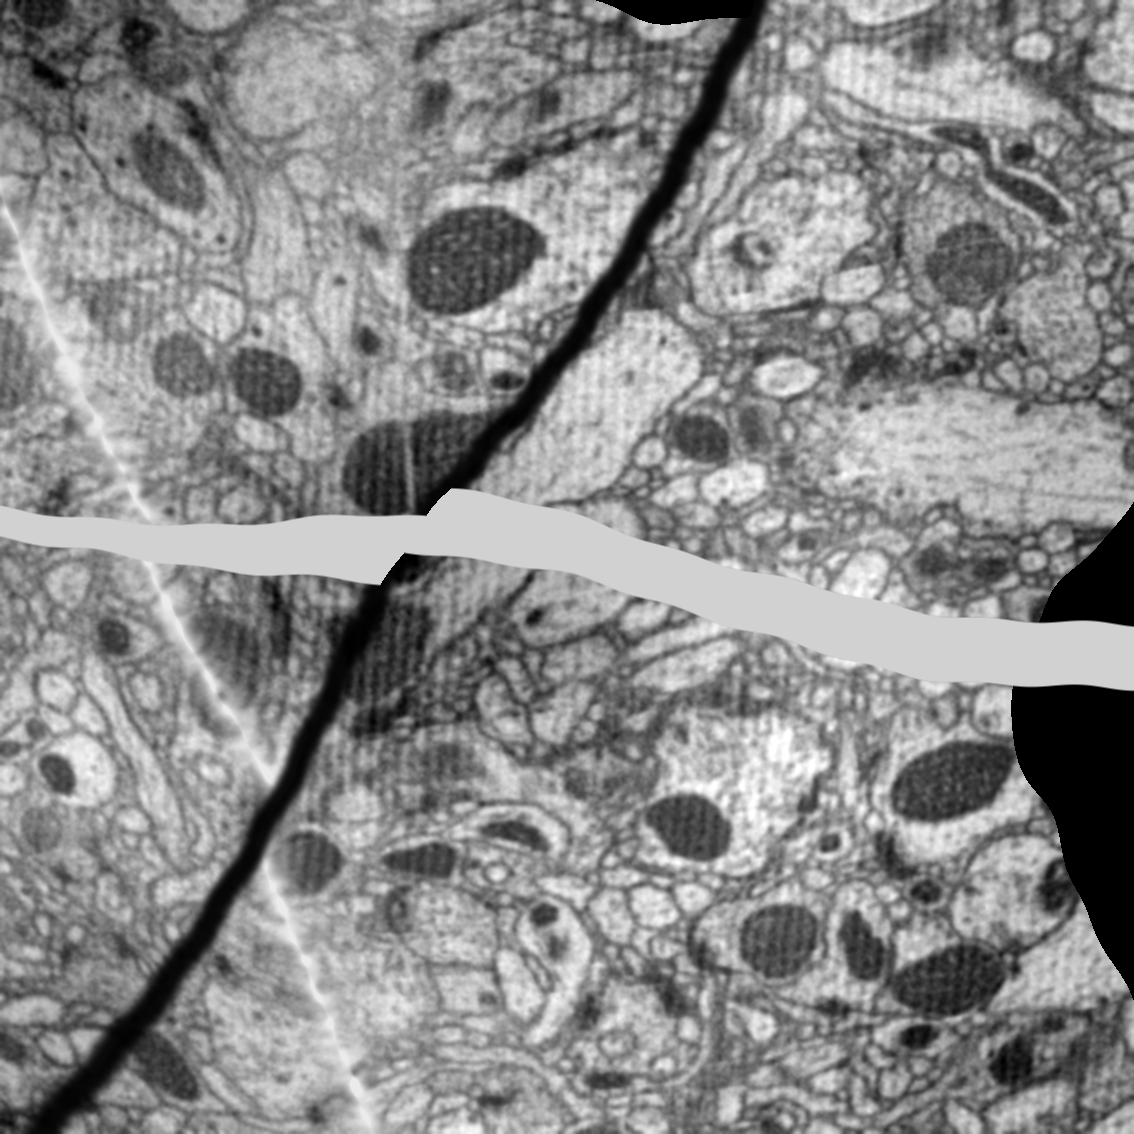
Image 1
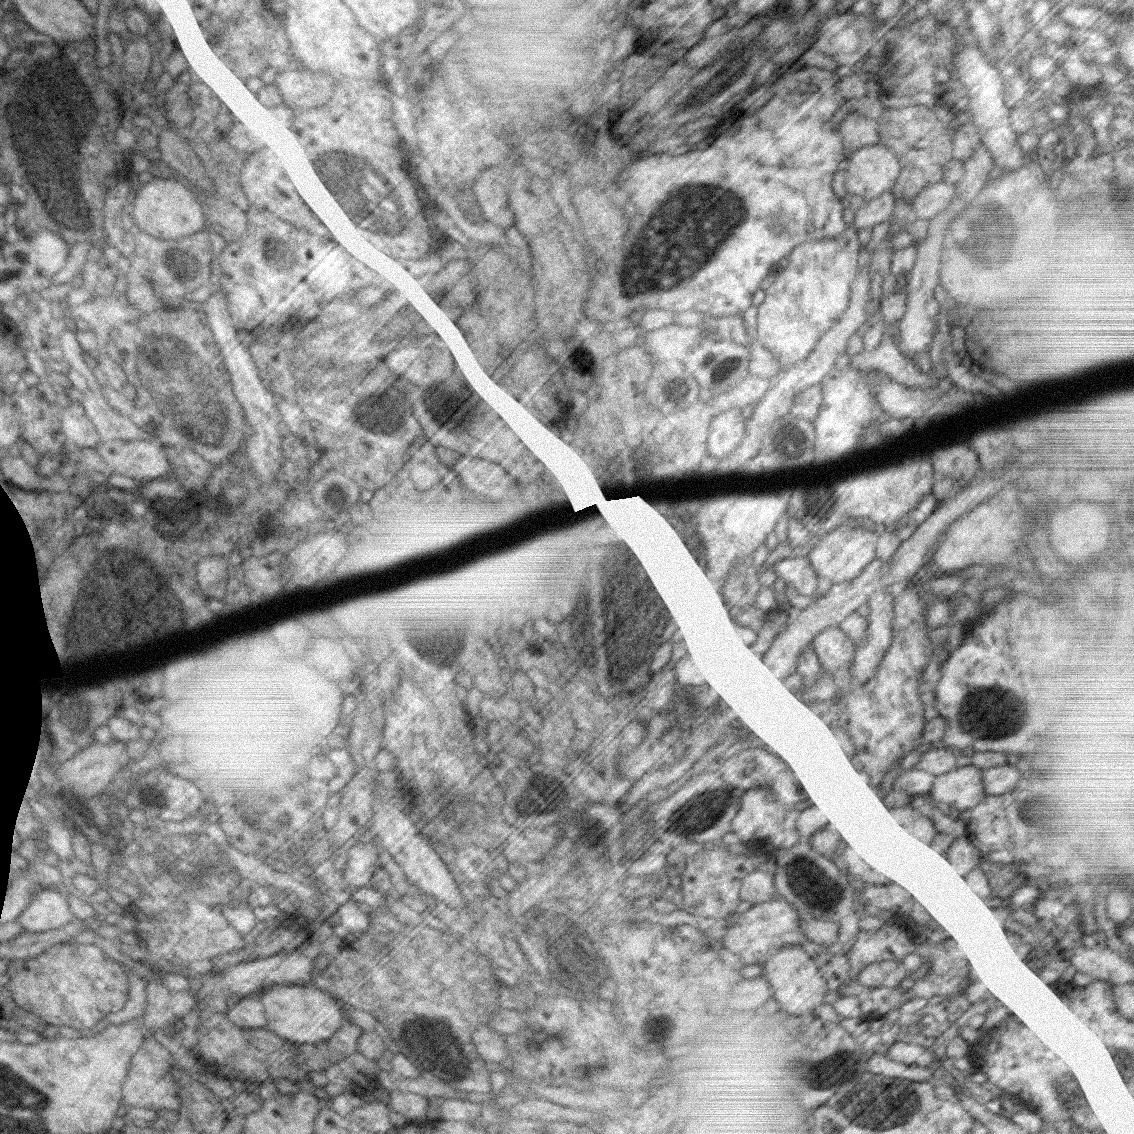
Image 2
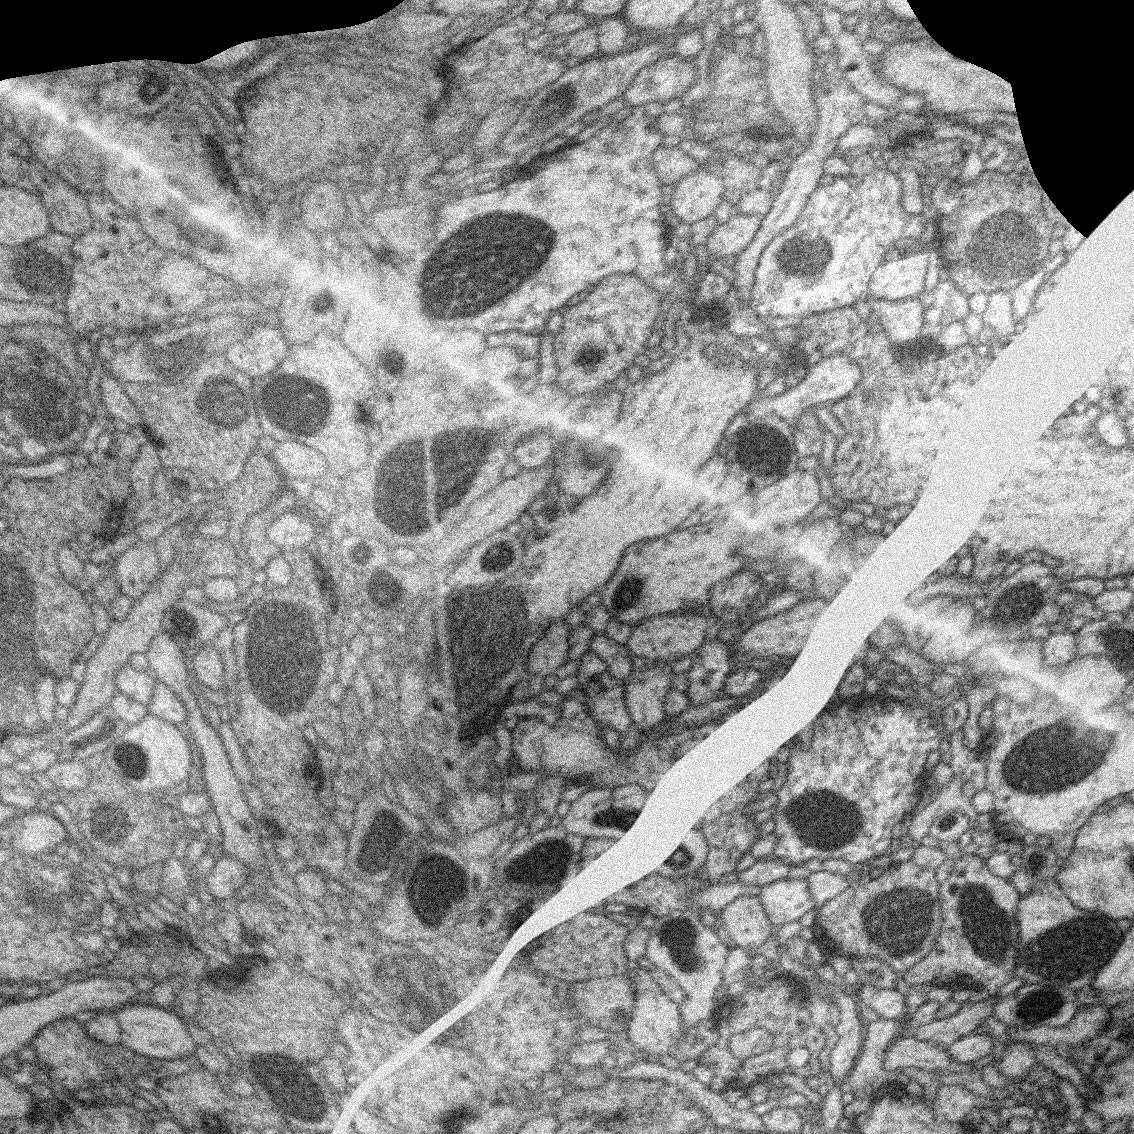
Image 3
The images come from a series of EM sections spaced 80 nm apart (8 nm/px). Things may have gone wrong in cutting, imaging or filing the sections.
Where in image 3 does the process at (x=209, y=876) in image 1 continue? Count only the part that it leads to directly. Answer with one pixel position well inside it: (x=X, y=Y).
(x=227, y=876)

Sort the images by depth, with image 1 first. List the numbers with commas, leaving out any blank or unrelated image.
1, 3, 2

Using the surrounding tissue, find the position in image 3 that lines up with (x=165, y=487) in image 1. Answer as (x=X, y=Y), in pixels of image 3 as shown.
(x=217, y=519)

